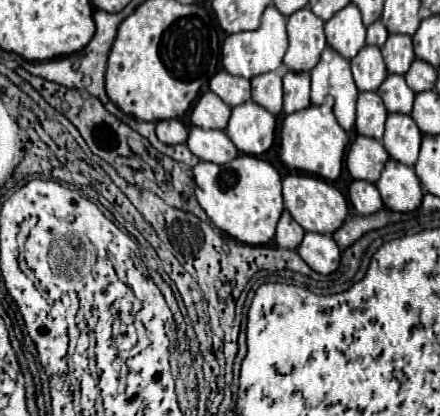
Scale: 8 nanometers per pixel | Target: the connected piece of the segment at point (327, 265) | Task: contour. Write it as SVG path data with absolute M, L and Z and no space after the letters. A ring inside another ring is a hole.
M306 233L298 247L298 253L314 271L322 275L336 271L336 267L340 265L340 249L332 235Z

